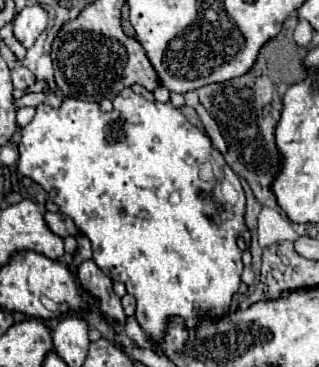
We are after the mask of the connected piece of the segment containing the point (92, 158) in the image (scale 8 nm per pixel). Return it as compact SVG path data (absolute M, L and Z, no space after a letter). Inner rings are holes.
M36 79L36 83L26 89L26 93L46 91L60 95L60 107L50 107L46 103L36 107L32 123L22 129L18 171L44 187L48 199L92 241L92 259L96 265L110 279L122 281L128 293L136 297L136 321L140 327L158 341L164 337L162 333L170 315L182 315L186 327L194 327L204 313L214 317L224 315L232 295L240 287L242 253L236 239L246 229L246 199L240 179L230 171L224 157L212 149L208 135L188 123L172 103L152 103L136 95L130 87L114 97L114 109L110 113L102 113L96 101L78 101L62 95L54 83L44 79ZM206 161L212 163L216 173L222 173L222 181L228 181L238 191L238 201L232 211L222 211L212 191L206 199L200 197L200 165Z

